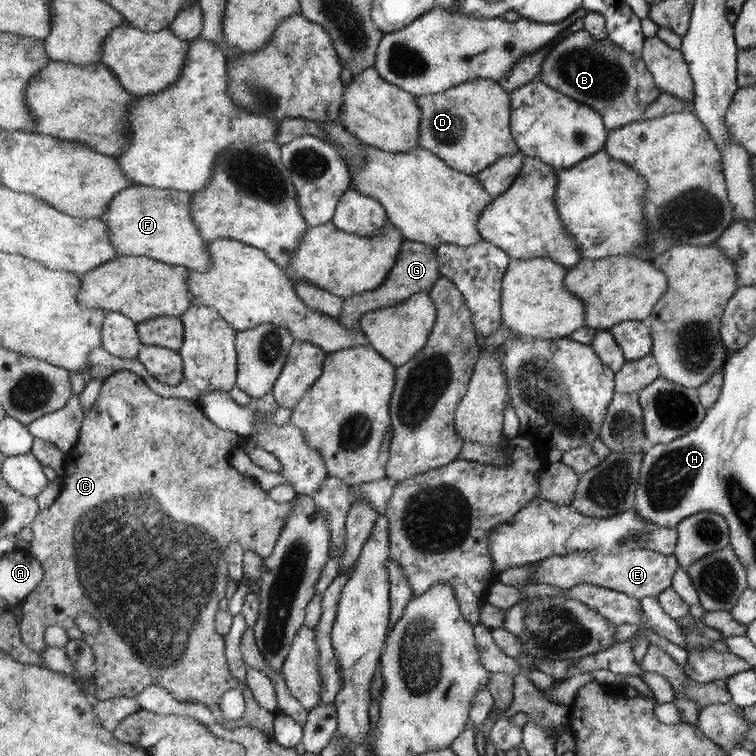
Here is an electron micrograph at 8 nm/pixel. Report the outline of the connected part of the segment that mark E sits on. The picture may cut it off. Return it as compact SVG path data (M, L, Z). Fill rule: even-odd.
M651 550L622 552L618 556L579 552L568 556L550 556L532 566L508 568L500 574L498 581L508 586L548 584L562 590L570 590L578 584L590 584L606 587L641 601L650 596L662 595L667 588L671 587L675 572L679 568L679 559L674 554L664 556Z

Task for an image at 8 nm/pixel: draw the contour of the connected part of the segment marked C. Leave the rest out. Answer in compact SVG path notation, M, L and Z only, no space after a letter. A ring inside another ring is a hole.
M119 371L116 372L114 375L110 376L110 378L106 379L103 385L102 394L96 397L96 404L94 408L91 410L89 415L85 417L84 423L81 428L81 438L78 442L78 445L72 450L72 455L68 457L67 460L67 472L63 480L62 492L61 496L58 498L58 501L47 510L43 510L41 514L38 516L35 524L32 524L32 528L35 532L35 539L32 542L31 551L33 555L42 562L42 566L44 566L44 570L46 570L46 576L44 576L44 582L38 586L38 590L34 590L32 594L30 594L28 600L23 603L24 605L24 619L21 621L21 628L23 631L23 639L26 643L34 649L37 653L42 654L46 648L48 648L48 644L46 644L46 630L48 630L49 626L54 626L55 624L61 625L68 633L71 639L84 639L86 642L89 642L92 645L92 648L95 650L96 653L96 684L98 684L98 697L100 701L106 699L114 699L115 697L137 697L146 687L156 684L156 686L162 686L164 690L168 690L176 700L180 700L180 702L198 702L198 704L204 704L210 712L212 712L212 716L216 718L216 722L220 724L220 726L228 725L230 730L232 728L240 728L244 726L250 726L250 728L258 728L260 732L264 732L268 737L274 736L275 732L275 713L270 712L267 708L264 708L263 705L259 703L255 699L255 695L253 692L250 692L250 688L248 685L240 686L240 682L230 674L230 669L228 666L228 661L225 657L225 640L220 638L220 634L215 628L215 620L216 620L216 610L218 610L218 602L224 598L224 588L226 588L226 580L228 580L228 570L226 570L226 562L224 562L224 548L226 548L226 544L232 540L232 542L239 543L242 547L242 550L250 552L255 552L260 556L260 558L268 558L272 554L272 551L275 548L275 545L278 543L279 536L282 534L282 530L286 523L290 521L291 513L293 512L293 507L295 506L294 500L288 503L279 504L276 500L272 500L269 493L266 493L259 485L258 482L251 480L250 477L243 476L242 473L238 472L234 466L231 464L231 456L232 452L238 446L238 442L240 440L240 436L234 432L224 431L220 429L218 425L214 424L198 408L197 404L194 404L190 401L176 399L176 398L167 398L159 396L158 393L155 393L154 390L150 388L143 380L142 377L136 376L135 373L129 371ZM84 612L89 612L93 618L98 620L99 624L101 625L100 633L96 634L96 636L92 636L92 634L86 634L80 626L78 626L78 616L80 614L84 614ZM236 686L240 686L242 688L245 706L244 706L244 714L238 718L238 720L228 720L222 714L222 710L220 710L220 698L226 694L229 690L236 688Z

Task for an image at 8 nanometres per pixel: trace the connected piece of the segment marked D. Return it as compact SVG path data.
M480 78L464 82L459 86L448 89L439 95L419 97L419 108L422 110L422 128L419 135L419 147L434 153L457 172L476 176L487 167L491 167L498 160L516 155L519 146L511 132L511 103L508 94L499 83Z

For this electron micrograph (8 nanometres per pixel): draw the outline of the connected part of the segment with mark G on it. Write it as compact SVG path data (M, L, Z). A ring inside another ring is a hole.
M405 239L395 267L391 269L387 281L379 288L376 288L376 290L346 298L344 300L342 314L340 314L338 321L348 333L352 333L354 337L359 337L361 335L359 323L365 315L376 310L397 306L418 292L430 292L439 279L439 276L438 256L436 256L434 248L430 245Z

